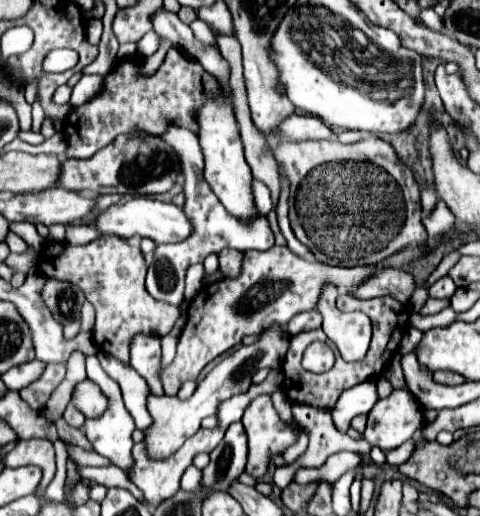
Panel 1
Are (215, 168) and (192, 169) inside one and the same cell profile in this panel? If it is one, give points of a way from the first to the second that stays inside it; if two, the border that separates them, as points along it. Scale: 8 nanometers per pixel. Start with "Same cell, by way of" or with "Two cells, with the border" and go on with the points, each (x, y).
Two cells, with the border (197, 134), (202, 153), (204, 154), (204, 179), (206, 179), (211, 190), (216, 194), (216, 197), (222, 202), (222, 205), (238, 218)

